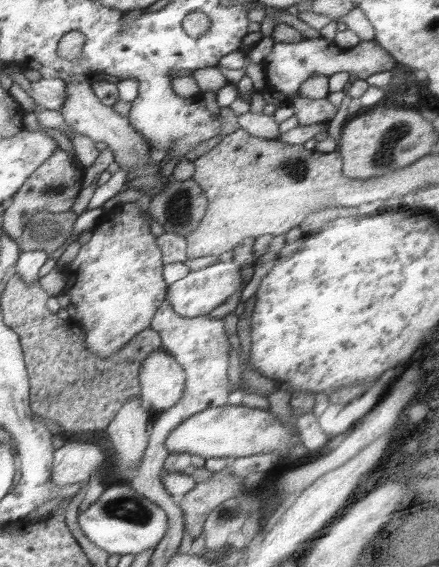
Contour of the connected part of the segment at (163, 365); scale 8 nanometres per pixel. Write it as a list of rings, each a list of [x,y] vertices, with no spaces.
[[[157,350],[145,358],[145,364],[141,364],[141,382],[145,404],[151,410],[169,412],[181,402],[189,374],[173,354]]]

